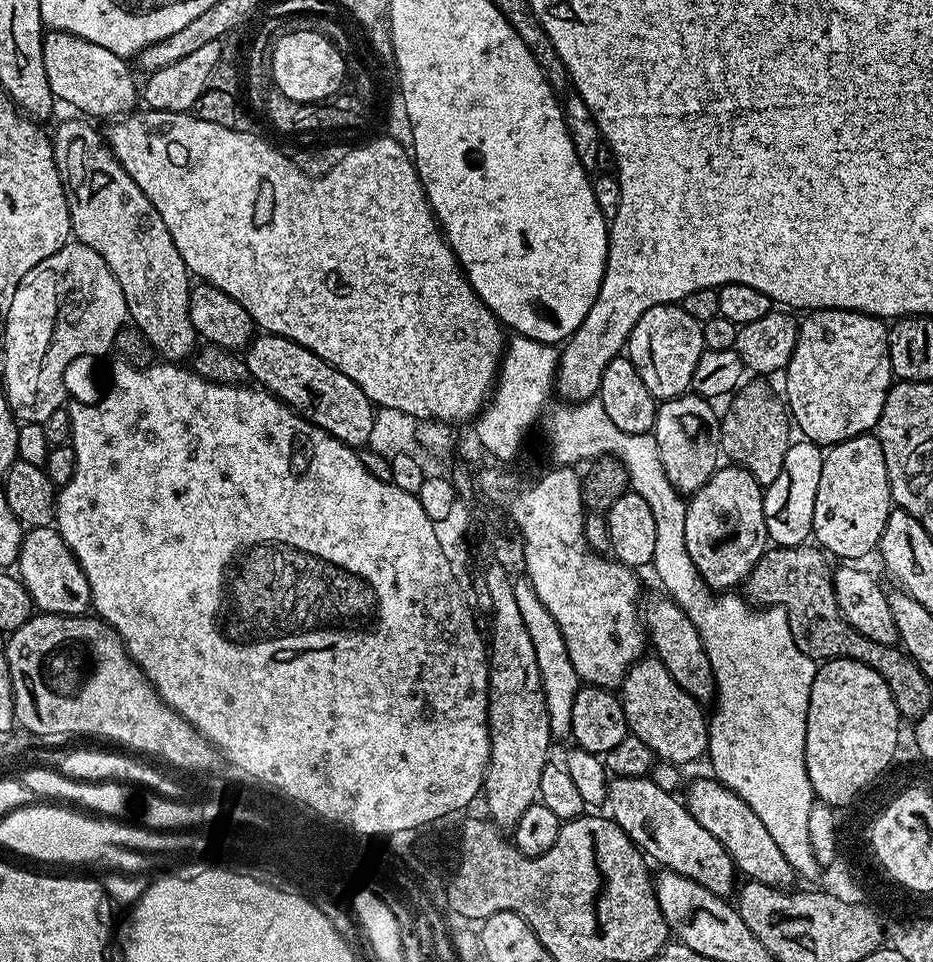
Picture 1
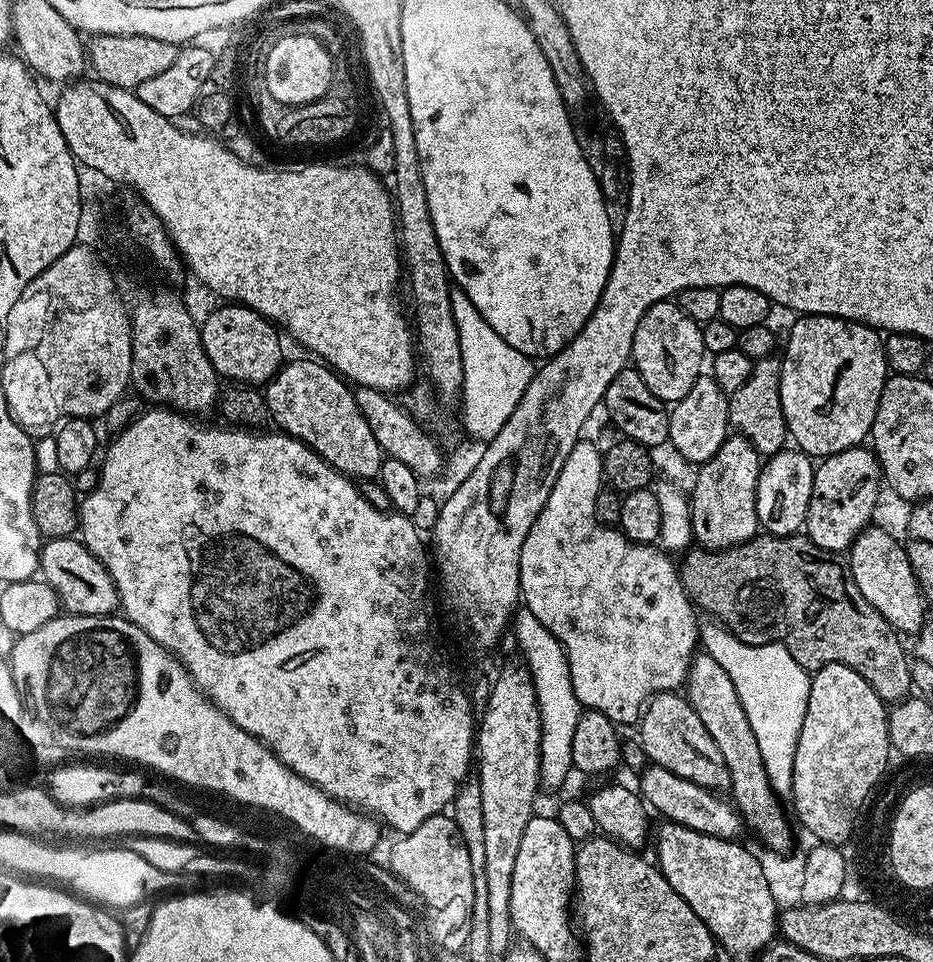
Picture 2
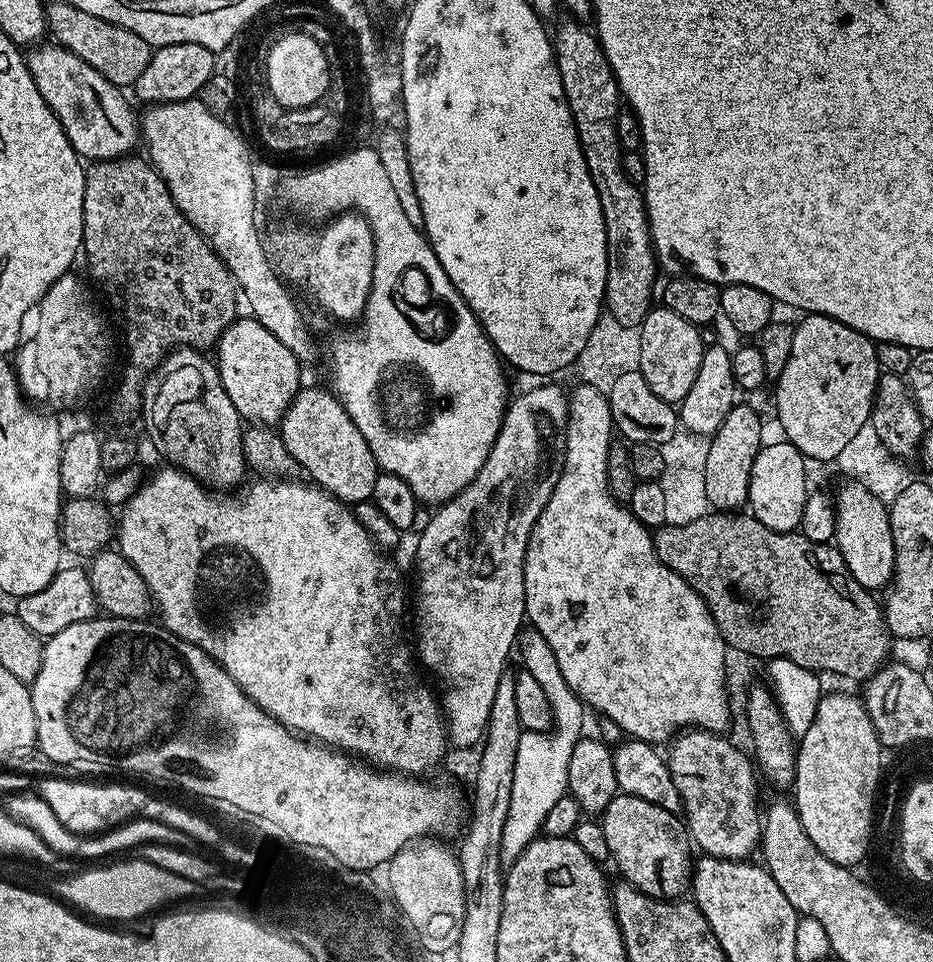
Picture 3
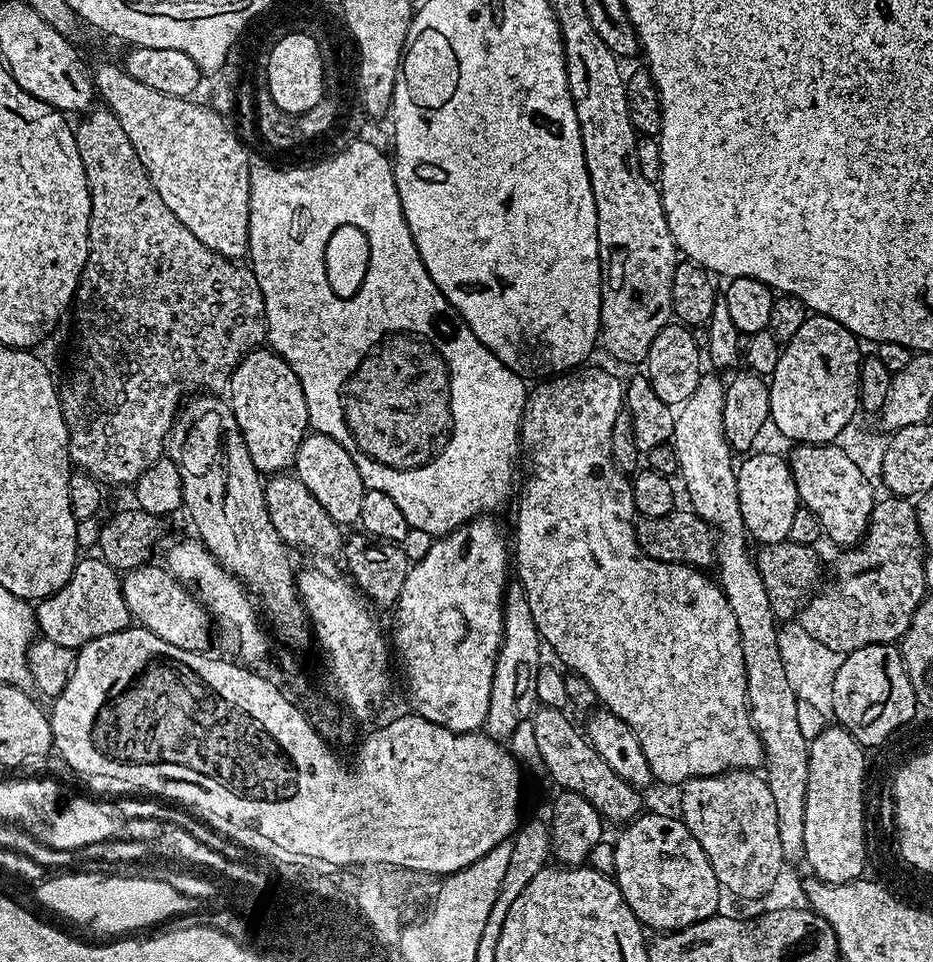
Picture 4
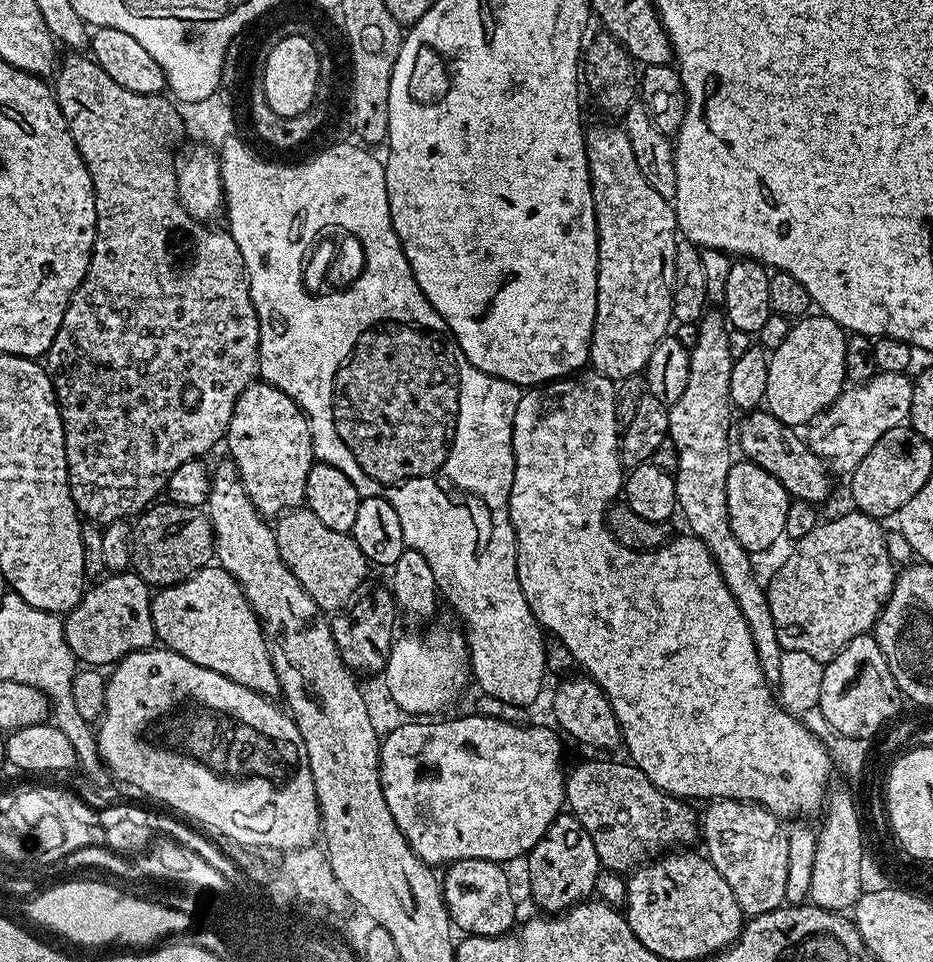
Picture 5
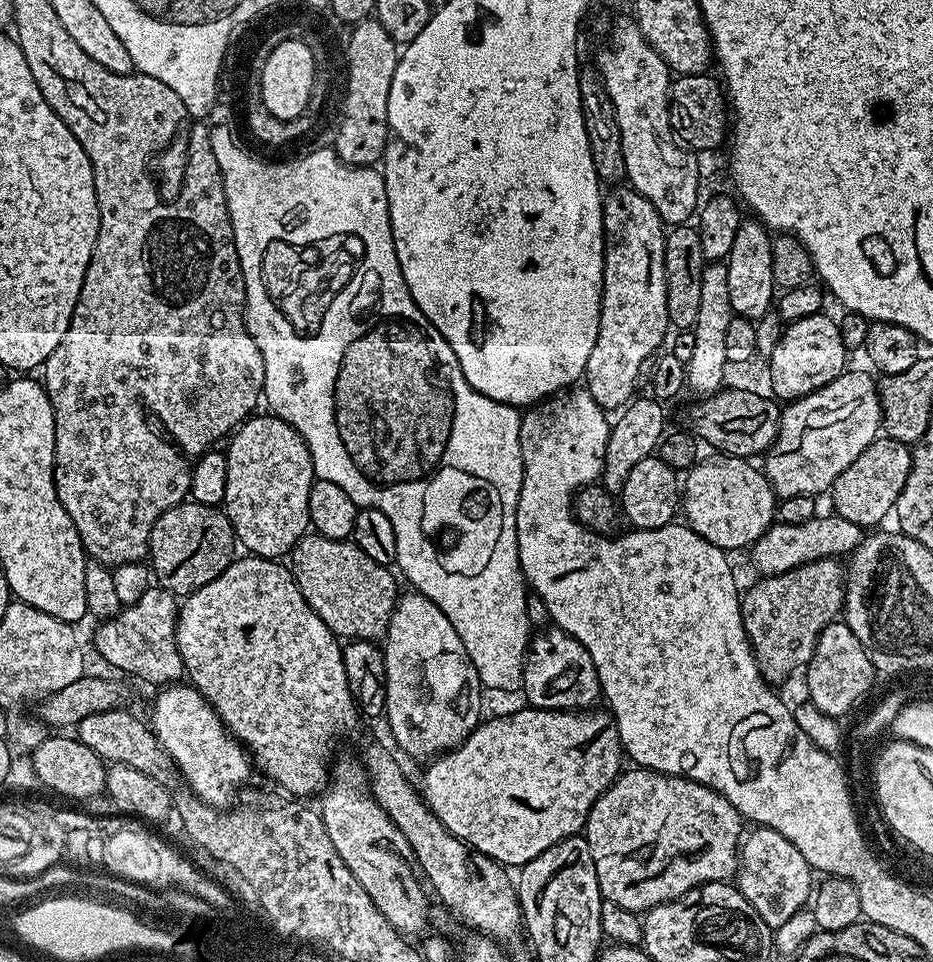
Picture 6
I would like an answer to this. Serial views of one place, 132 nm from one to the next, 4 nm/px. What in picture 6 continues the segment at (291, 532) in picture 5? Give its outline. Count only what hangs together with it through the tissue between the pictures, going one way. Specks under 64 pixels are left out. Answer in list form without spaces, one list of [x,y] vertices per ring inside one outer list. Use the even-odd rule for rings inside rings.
[[[305,534],[290,553],[290,567],[302,598],[337,638],[348,642],[383,641],[398,599],[389,565],[374,562],[355,542]]]

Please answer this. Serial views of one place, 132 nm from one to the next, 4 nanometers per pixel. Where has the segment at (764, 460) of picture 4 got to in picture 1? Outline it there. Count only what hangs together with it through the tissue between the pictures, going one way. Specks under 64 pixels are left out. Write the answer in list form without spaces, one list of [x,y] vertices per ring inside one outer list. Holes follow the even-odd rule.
[[[803,438],[789,443],[778,478],[763,489],[764,517],[768,539],[781,548],[799,548],[812,536],[814,498],[818,498],[818,478],[822,478],[824,452],[821,445]]]

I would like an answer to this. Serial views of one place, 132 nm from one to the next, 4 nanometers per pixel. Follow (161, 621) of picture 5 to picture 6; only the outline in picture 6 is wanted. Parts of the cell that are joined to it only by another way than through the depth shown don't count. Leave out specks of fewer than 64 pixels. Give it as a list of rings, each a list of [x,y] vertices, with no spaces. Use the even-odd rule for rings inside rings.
[[[251,554],[242,556],[233,559],[232,564],[226,566],[226,570],[222,570],[222,574],[218,574],[218,578],[214,578],[214,582],[206,582],[206,586],[202,586],[202,590],[191,592],[189,596],[183,597],[176,618],[178,650],[182,654],[185,673],[189,677],[196,676],[194,686],[204,695],[210,707],[220,715],[220,721],[224,727],[244,745],[250,753],[255,767],[259,771],[261,768],[280,787],[277,789],[283,790],[289,797],[308,798],[304,796],[312,796],[315,792],[317,794],[323,793],[329,783],[328,739],[335,732],[346,731],[356,718],[358,719],[357,703],[352,699],[350,686],[347,682],[346,666],[343,665],[344,649],[341,641],[328,629],[326,622],[322,622],[322,618],[318,618],[318,614],[314,614],[314,610],[306,602],[306,598],[302,598],[302,590],[298,590],[291,567],[284,565],[283,568],[280,565],[283,563],[276,558],[265,558]]]

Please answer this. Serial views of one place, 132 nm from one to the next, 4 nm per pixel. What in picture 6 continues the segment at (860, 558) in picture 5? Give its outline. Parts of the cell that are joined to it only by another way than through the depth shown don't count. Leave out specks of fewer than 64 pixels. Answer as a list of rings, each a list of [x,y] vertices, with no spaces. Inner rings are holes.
[[[829,558],[757,581],[749,592],[743,593],[740,613],[761,674],[767,683],[779,686],[792,672],[808,665],[820,632],[843,613],[845,569],[839,559]]]

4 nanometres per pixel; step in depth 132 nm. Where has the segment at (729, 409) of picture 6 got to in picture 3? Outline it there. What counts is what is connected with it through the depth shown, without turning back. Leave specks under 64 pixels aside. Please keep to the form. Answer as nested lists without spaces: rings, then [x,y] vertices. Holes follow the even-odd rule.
[[[857,480],[844,482],[837,492],[834,492],[836,505],[836,535],[834,546],[842,554],[850,574],[863,588],[877,590],[887,589],[896,574],[896,547],[892,537],[892,517],[889,505],[874,498],[866,486]]]

